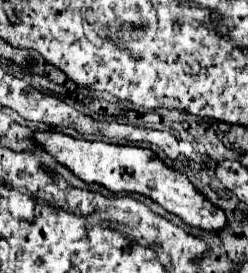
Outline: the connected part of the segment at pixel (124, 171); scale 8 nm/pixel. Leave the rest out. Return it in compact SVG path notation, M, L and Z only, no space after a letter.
M35 131L33 141L43 147L59 165L65 165L73 171L73 175L85 183L99 183L111 193L139 193L155 203L159 203L165 211L175 213L187 225L199 229L223 229L227 225L225 213L209 203L187 179L187 175L165 165L153 151L131 147L131 145L113 145L105 141L85 141L73 139L69 135L57 131Z

